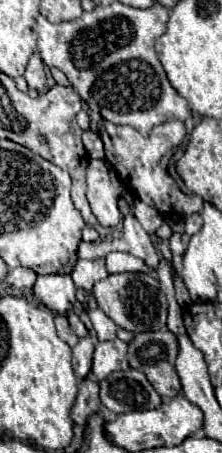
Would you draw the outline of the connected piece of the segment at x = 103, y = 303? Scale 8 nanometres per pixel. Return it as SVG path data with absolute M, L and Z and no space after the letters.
M121 272L109 274L105 280L93 286L99 308L119 326L133 334L161 330L167 324L167 298L161 290L157 274L151 272Z

